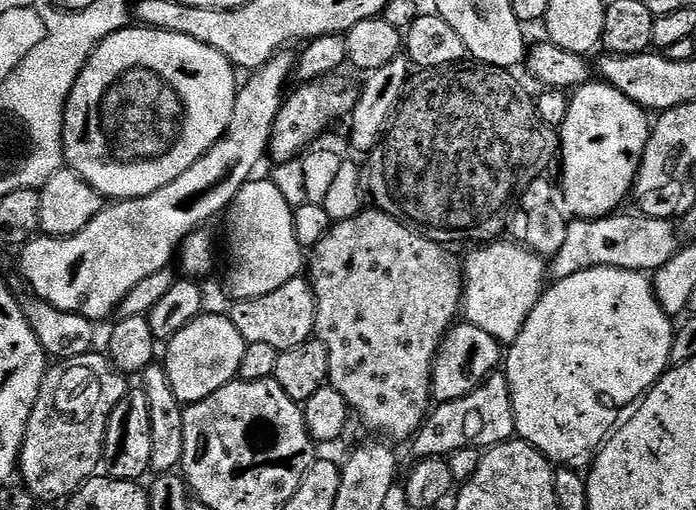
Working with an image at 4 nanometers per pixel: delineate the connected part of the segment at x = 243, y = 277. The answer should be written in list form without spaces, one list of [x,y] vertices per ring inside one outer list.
[[[253,178],[238,190],[232,203],[226,209],[228,216],[228,273],[224,276],[224,288],[233,297],[233,301],[257,300],[266,294],[274,294],[278,286],[286,286],[286,282],[297,279],[306,268],[306,252],[300,247],[294,234],[294,208],[286,202],[282,191],[272,178],[259,180]]]

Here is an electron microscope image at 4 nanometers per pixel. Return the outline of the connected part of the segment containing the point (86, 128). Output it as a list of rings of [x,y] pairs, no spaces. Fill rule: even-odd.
[[[129,26],[110,34],[92,52],[92,57],[86,62],[84,69],[78,74],[74,86],[68,95],[68,101],[64,104],[64,158],[67,167],[77,172],[82,179],[94,190],[98,190],[101,196],[109,201],[137,200],[146,194],[154,194],[154,190],[162,190],[178,174],[190,170],[198,158],[205,156],[222,138],[226,126],[230,126],[230,114],[234,114],[234,98],[238,87],[237,69],[218,50],[210,46],[202,46],[202,42],[194,42],[194,38],[186,38],[186,34],[174,34],[163,32],[157,28],[145,28],[143,26]]]

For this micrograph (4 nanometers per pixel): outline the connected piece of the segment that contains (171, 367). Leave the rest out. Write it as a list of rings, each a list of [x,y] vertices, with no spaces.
[[[201,314],[191,320],[178,334],[167,341],[168,353],[162,357],[170,386],[180,403],[187,406],[205,400],[210,394],[222,390],[240,375],[242,354],[246,341],[227,315],[207,316]]]

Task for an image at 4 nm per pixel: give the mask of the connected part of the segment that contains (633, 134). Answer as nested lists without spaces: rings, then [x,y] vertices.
[[[603,82],[584,84],[571,96],[564,125],[558,128],[558,156],[564,159],[564,207],[573,217],[597,220],[613,215],[633,191],[649,136],[649,113],[630,102],[622,90]]]

